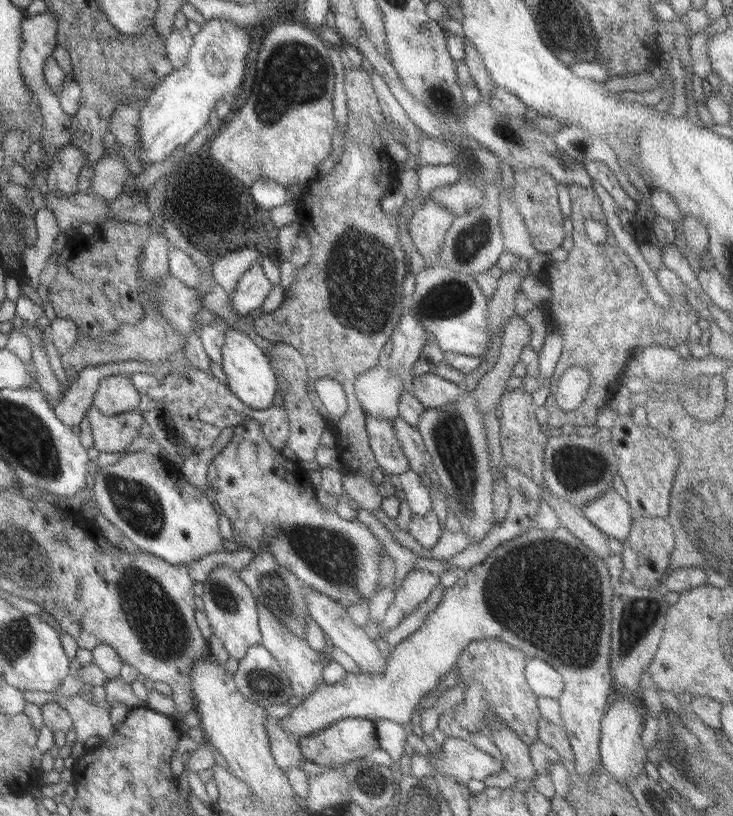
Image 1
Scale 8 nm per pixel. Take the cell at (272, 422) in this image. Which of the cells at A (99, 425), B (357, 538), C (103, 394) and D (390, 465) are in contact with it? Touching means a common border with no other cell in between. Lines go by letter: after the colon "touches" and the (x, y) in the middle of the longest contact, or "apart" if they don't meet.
A: touches (140, 415)
B: touches (260, 431)
C: touches (135, 390)
D: apart

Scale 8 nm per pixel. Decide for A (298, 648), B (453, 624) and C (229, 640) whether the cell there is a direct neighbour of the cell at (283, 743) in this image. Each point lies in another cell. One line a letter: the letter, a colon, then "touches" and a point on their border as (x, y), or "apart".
A: apart
B: touches (286, 730)
C: apart

